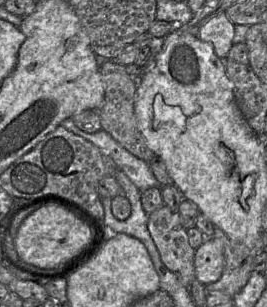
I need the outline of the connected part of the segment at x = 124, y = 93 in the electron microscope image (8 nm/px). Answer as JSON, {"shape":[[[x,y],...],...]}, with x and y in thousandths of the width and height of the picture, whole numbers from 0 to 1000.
{"shape":[[[390,195],[375,212],[375,238],[390,267],[393,322],[386,345],[367,358],[382,423],[404,430],[461,482],[513,515],[562,531],[581,498],[554,479],[539,443],[517,417],[506,381],[506,306],[513,283],[491,244],[472,231],[472,215],[423,195]]]}

